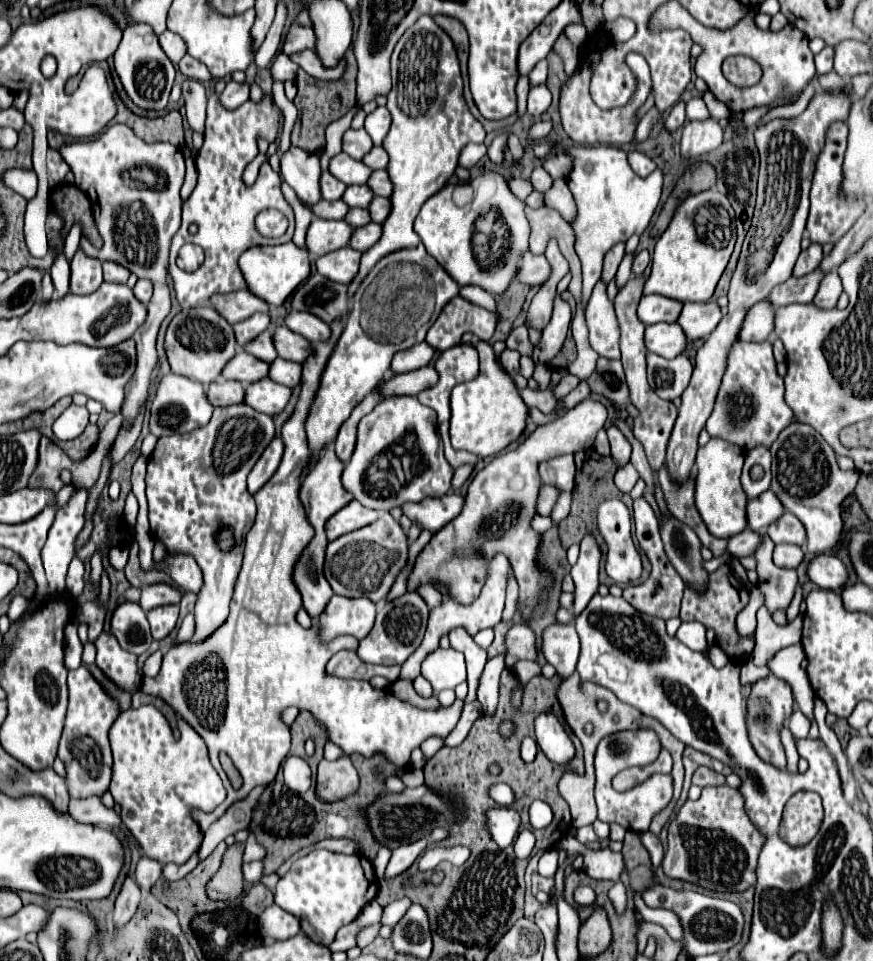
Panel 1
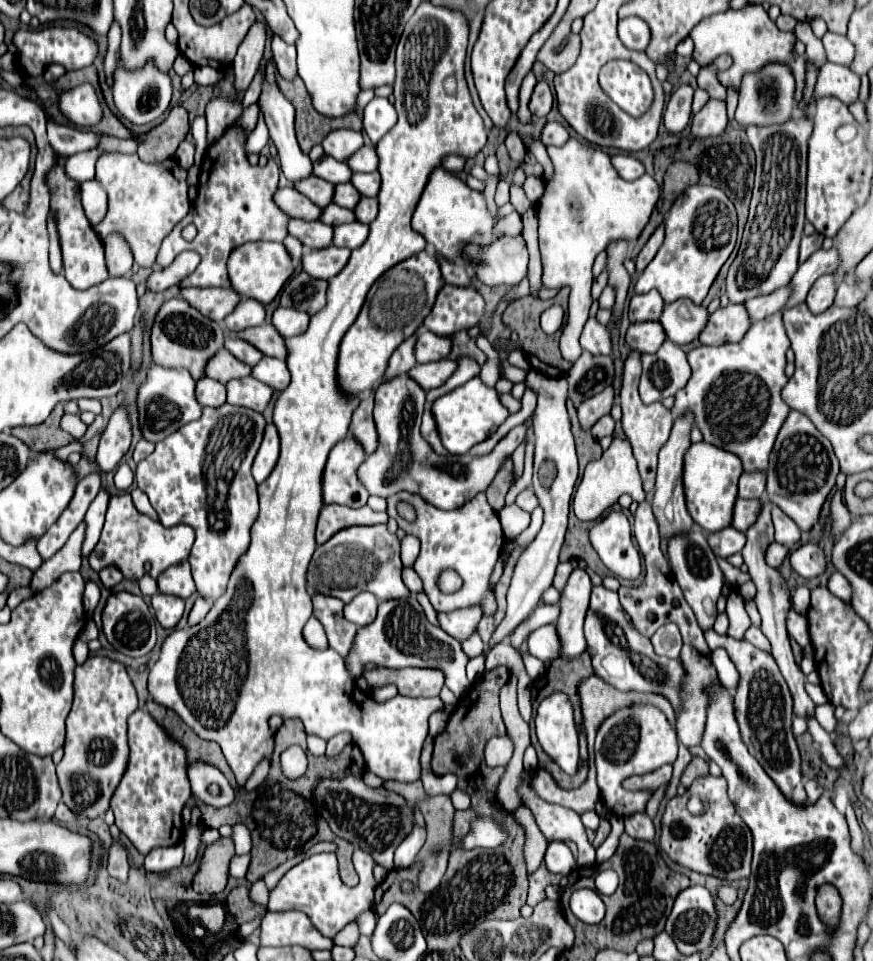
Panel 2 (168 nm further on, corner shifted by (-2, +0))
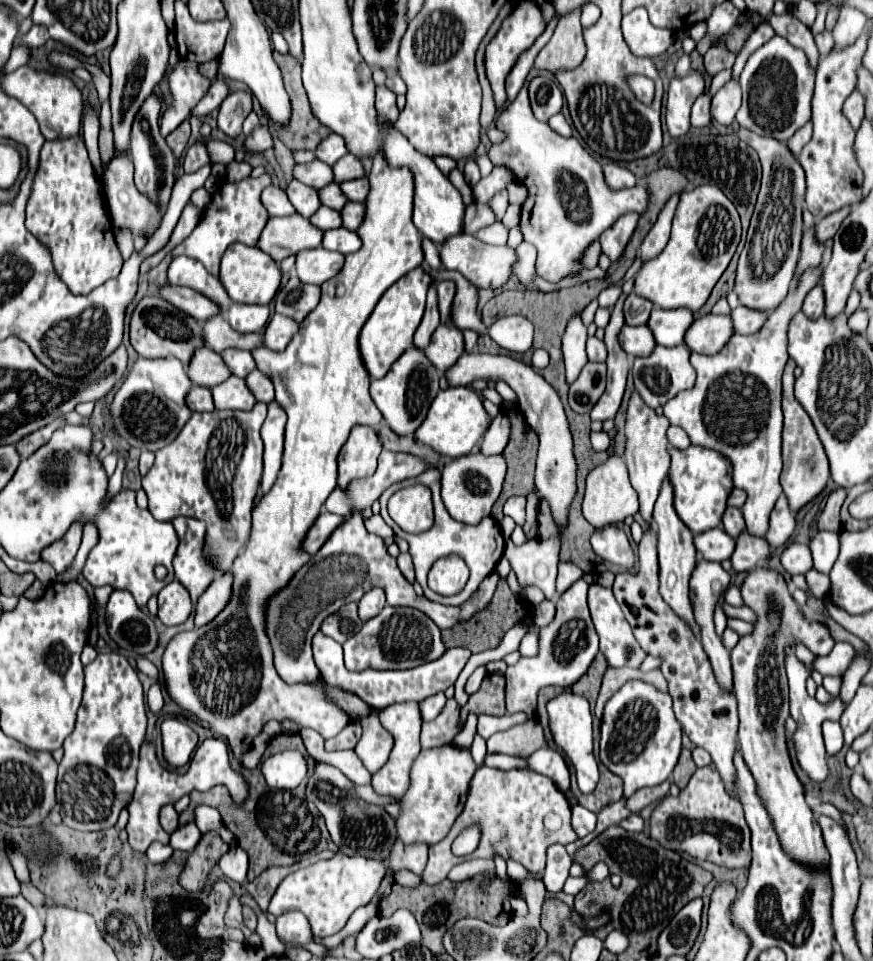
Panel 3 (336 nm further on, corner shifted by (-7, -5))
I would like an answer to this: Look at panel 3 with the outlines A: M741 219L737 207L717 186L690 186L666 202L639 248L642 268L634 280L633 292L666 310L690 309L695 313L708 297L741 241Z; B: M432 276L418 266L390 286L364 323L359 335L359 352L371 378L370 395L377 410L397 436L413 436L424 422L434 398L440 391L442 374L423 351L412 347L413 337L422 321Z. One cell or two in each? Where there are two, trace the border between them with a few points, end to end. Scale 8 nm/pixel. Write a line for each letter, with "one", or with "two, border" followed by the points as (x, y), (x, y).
A: two, border (679, 195), (671, 221), (669, 239), (661, 251), (644, 265)
B: two, border (411, 347), (389, 367), (382, 377), (371, 380)

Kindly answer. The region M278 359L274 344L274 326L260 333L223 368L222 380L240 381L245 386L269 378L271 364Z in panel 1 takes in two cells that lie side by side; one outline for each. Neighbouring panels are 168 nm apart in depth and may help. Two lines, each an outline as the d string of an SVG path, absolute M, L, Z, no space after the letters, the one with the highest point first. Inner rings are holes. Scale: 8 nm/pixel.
M271 325L264 333L260 333L254 341L250 341L244 350L269 364L278 359L278 350L274 344L274 326Z
M238 348L235 357L223 368L222 380L240 381L245 386L269 378L271 364Z

